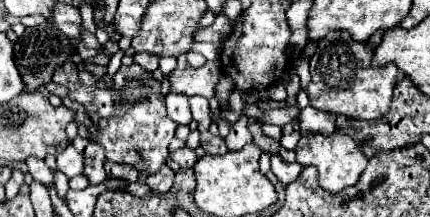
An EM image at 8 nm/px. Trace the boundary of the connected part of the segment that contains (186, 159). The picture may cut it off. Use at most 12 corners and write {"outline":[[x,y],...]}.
{"outline":[[179,148],[167,166],[177,172],[197,162],[193,150]]}

